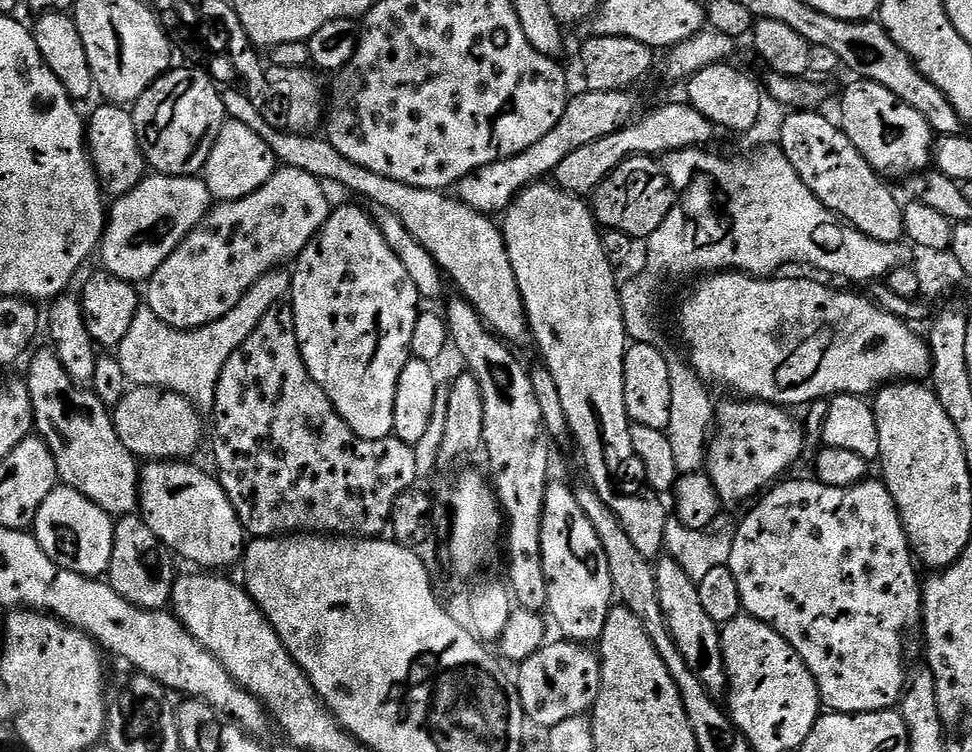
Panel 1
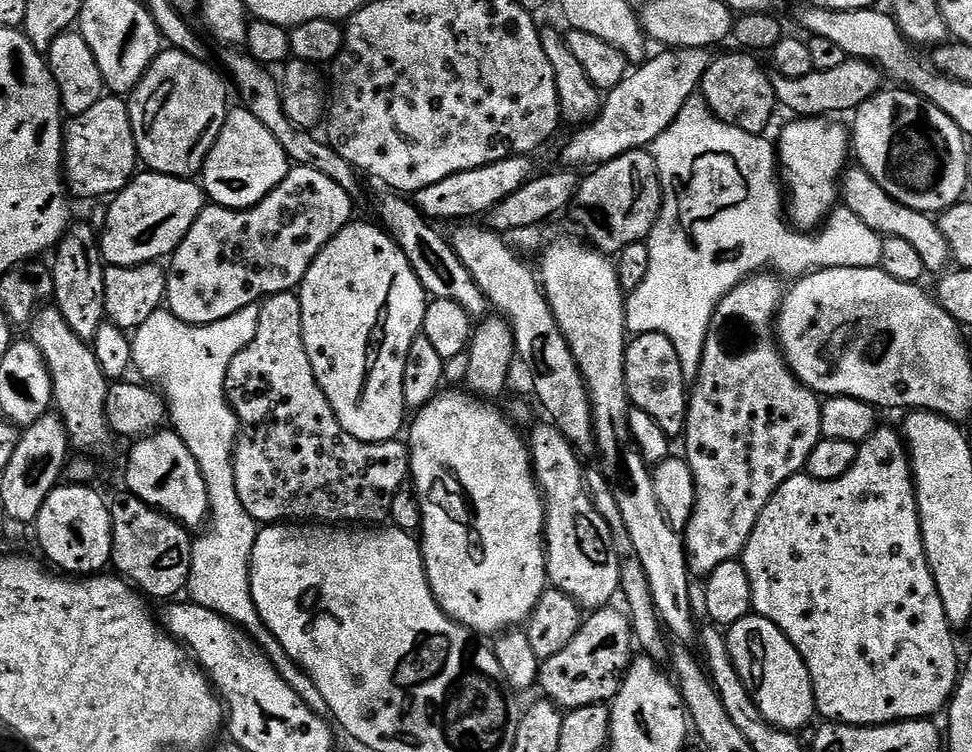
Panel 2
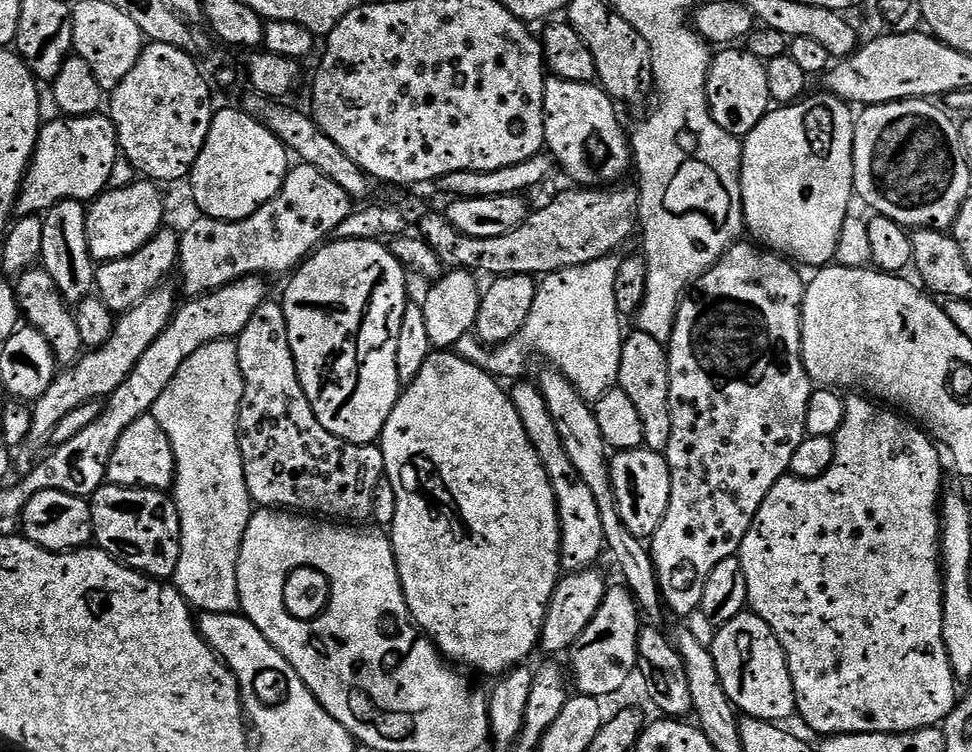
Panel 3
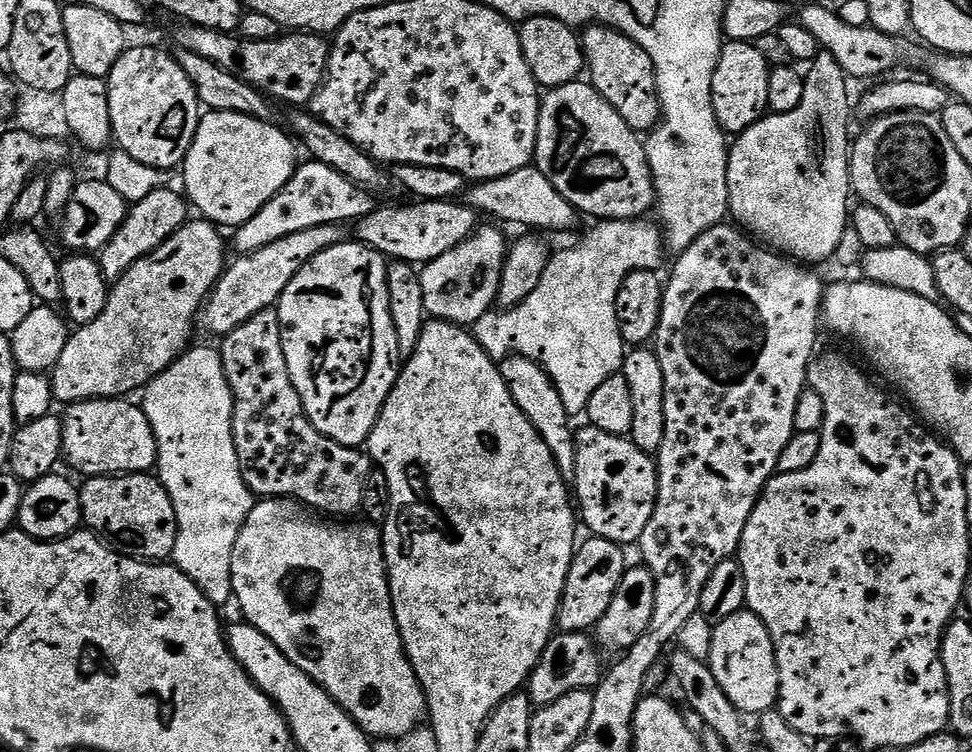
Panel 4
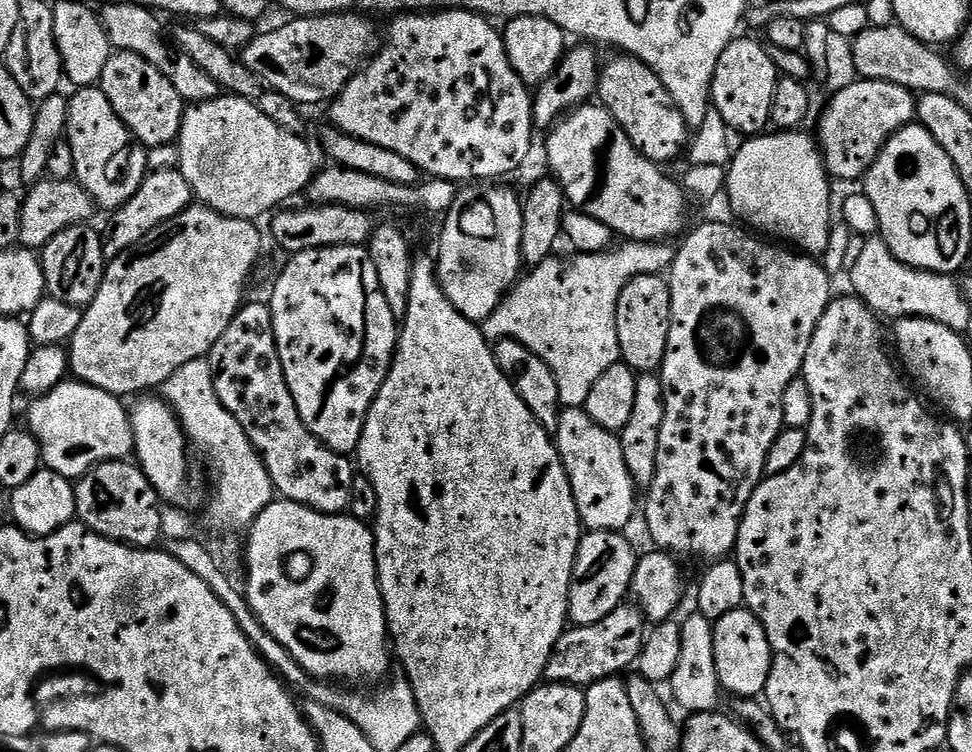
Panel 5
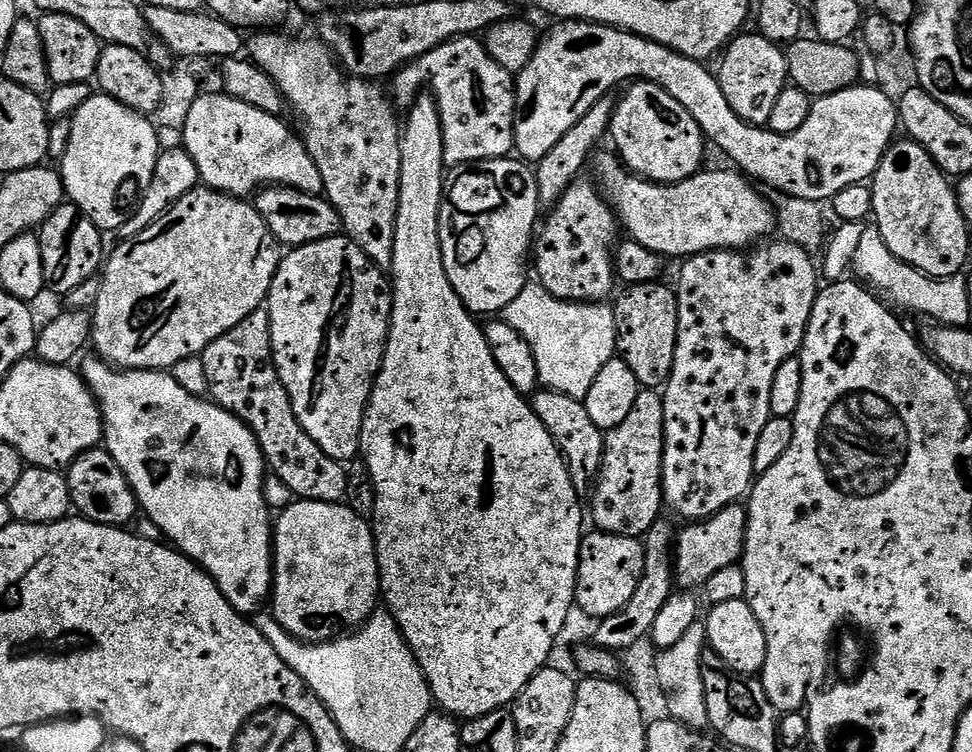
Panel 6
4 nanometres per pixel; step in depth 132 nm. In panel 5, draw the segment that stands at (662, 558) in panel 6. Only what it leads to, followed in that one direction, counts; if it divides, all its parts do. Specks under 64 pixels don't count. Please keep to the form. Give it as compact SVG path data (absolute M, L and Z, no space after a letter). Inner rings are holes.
M625 602L610 614L606 614L602 622L594 622L581 628L569 627L560 635L550 654L550 662L544 671L544 680L554 684L587 686L627 673L640 659L646 635L644 624L646 625L646 617L643 610L635 603Z

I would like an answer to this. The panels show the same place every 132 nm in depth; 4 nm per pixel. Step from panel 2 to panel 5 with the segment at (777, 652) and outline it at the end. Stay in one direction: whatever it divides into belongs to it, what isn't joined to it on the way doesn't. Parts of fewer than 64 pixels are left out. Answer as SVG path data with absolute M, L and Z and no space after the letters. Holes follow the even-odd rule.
M747 607L734 610L715 621L713 630L714 662L717 663L717 678L725 693L733 692L736 698L756 698L765 691L772 664L771 644L766 630Z

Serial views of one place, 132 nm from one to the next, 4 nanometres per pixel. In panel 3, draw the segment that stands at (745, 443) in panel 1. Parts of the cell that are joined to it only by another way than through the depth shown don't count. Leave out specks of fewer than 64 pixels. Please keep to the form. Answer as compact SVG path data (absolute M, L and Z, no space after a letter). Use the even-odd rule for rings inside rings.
M752 242L740 243L733 243L732 247L720 257L720 263L714 265L696 281L691 295L681 299L680 309L676 312L676 322L672 327L672 336L666 342L670 402L670 442L666 455L672 475L672 493L670 506L666 506L666 514L658 530L650 537L650 553L663 603L668 612L670 610L681 618L687 618L692 612L700 611L708 576L723 560L731 560L739 553L766 494L770 494L770 490L788 472L790 458L794 458L794 450L798 450L808 430L806 410L810 406L814 385L812 379L808 377L808 371L804 369L804 358L800 355L800 308L804 304L805 277L800 277L783 255L765 250Z

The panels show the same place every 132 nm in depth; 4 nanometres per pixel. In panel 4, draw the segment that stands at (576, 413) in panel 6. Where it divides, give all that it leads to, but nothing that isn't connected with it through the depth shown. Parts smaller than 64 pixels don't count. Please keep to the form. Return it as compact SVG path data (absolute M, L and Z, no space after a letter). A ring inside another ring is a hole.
M591 426L577 427L574 432L576 442L576 471L574 480L574 500L578 505L578 516L589 528L593 537L609 540L621 546L635 545L642 538L642 530L646 530L646 522L654 514L656 495L658 494L658 474L655 459L643 452L628 436L606 434L606 430L598 430Z

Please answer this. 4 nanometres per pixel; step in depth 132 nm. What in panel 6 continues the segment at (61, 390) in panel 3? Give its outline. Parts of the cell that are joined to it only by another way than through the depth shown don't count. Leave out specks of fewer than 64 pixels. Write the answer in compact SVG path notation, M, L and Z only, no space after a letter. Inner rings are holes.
M198 186L142 234L120 240L102 268L100 293L92 317L91 343L101 357L121 370L171 370L178 362L200 356L226 330L254 314L267 301L282 259L281 245L247 199Z

